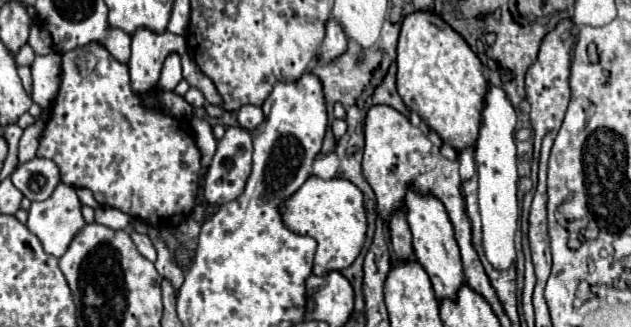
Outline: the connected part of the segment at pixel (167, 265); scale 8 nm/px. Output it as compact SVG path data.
M150 228L150 230L148 230L148 236L150 236L150 240L152 240L154 248L156 248L156 254L158 254L154 266L156 266L156 270L158 270L158 274L160 274L162 278L168 278L168 280L172 282L172 286L174 286L174 290L176 290L176 296L178 296L178 290L180 290L182 282L184 282L184 272L172 262L172 258L170 258L170 248L168 248L168 244L160 238L160 232L158 232L156 228Z

